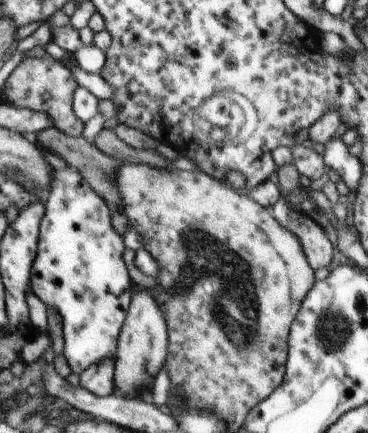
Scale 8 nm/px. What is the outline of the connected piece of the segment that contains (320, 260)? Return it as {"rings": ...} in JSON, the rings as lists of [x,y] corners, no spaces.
{"rings":[[[279,200],[271,208],[272,216],[299,238],[308,264],[314,272],[321,268],[328,268],[335,250],[325,232],[309,214],[297,209],[289,214],[287,210],[289,208],[287,208],[285,200]]]}

